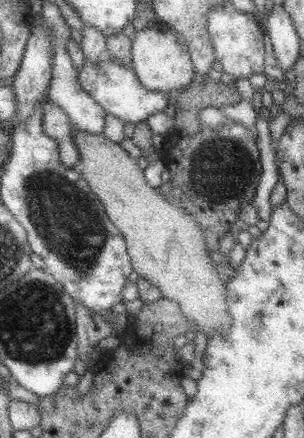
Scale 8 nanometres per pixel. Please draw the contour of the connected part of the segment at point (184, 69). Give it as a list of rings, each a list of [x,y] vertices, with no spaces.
[[[157,21],[153,27],[137,31],[132,41],[133,69],[137,79],[152,92],[169,92],[185,85],[194,85],[193,67],[187,41],[181,33],[169,28],[165,22]]]

